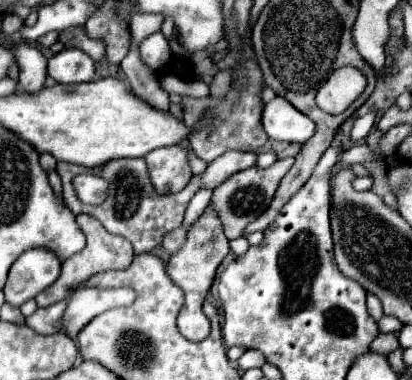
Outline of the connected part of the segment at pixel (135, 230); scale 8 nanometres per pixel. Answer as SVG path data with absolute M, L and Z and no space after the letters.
M230 150L226 154L222 154L220 158L216 158L202 176L194 176L188 186L176 194L168 194L168 196L162 196L154 190L152 182L150 182L150 176L148 176L148 168L146 168L146 162L144 158L116 158L116 160L110 160L106 164L100 166L100 170L104 170L104 176L108 180L108 200L104 204L98 204L98 206L86 206L82 204L76 196L74 196L74 190L72 190L72 178L78 176L78 174L84 174L88 172L86 166L78 166L78 164L70 164L70 162L58 162L56 170L62 178L62 184L64 184L64 202L66 206L74 212L74 214L90 214L94 218L98 218L102 222L102 226L112 232L112 234L118 234L118 236L124 236L126 240L132 242L134 246L134 252L136 254L142 254L142 252L150 252L154 250L156 246L162 244L162 238L178 228L184 220L184 212L186 212L186 206L188 202L192 200L192 196L202 188L216 188L220 186L220 182L224 182L230 174L236 174L238 170L244 170L244 168L250 168L250 166L256 166L256 152L238 152L238 150Z

